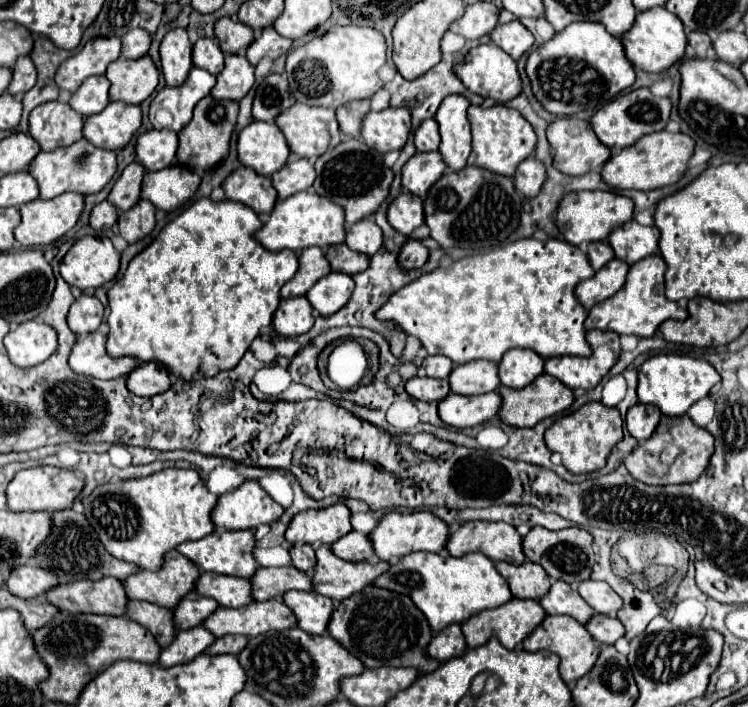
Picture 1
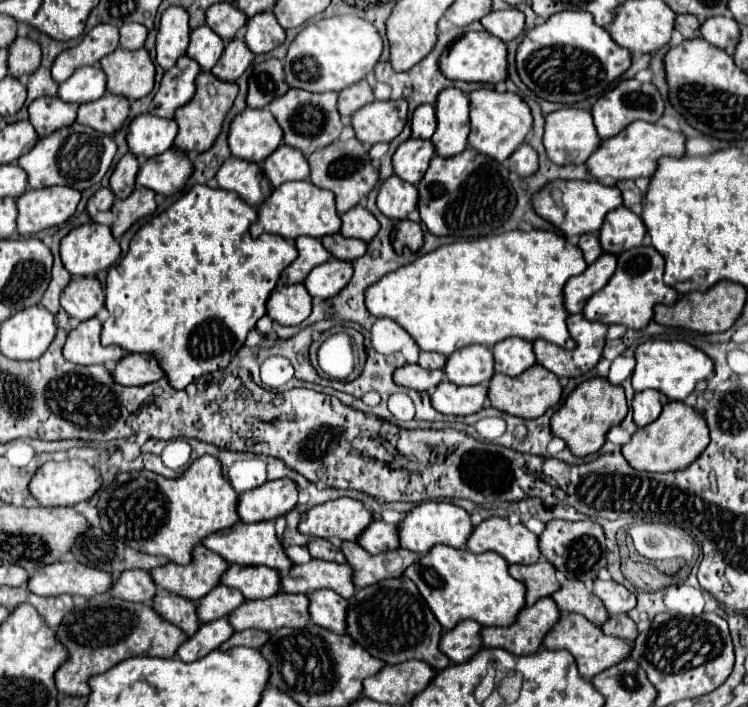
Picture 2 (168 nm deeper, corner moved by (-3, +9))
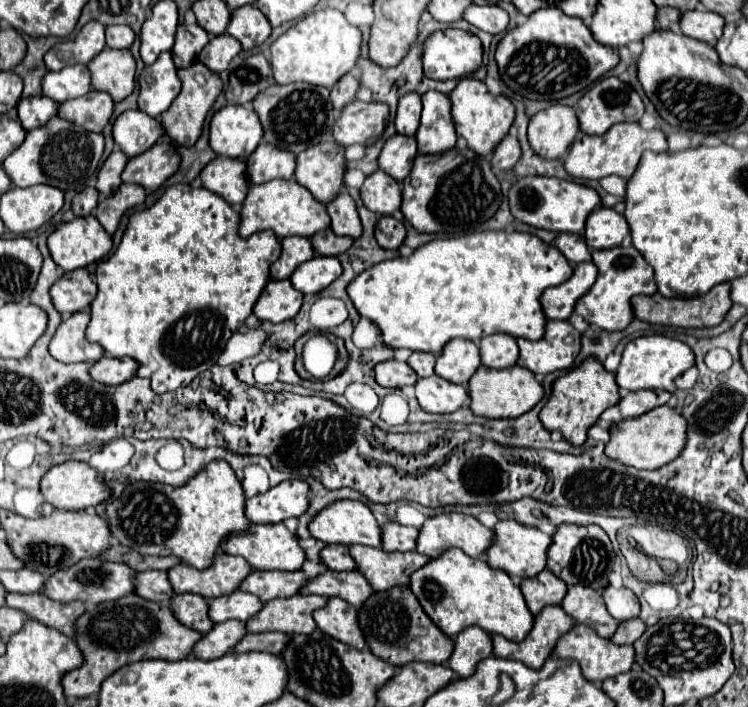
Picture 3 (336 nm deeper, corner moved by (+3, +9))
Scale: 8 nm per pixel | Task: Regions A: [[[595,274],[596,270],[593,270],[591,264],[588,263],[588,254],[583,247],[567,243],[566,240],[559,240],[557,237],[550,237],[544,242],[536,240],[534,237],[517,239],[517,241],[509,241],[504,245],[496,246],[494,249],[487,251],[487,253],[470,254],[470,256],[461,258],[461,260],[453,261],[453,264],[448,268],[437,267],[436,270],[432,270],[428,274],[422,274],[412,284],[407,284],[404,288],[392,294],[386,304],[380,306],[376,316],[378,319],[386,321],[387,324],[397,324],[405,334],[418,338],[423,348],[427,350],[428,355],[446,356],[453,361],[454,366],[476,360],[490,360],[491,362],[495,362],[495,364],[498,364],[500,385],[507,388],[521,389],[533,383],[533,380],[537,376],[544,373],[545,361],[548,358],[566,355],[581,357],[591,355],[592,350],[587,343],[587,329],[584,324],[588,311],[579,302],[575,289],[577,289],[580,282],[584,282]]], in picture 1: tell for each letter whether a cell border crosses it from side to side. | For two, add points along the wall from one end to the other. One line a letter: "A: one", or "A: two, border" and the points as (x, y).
A: two, border (546, 360), (532, 349), (511, 348), (498, 363)

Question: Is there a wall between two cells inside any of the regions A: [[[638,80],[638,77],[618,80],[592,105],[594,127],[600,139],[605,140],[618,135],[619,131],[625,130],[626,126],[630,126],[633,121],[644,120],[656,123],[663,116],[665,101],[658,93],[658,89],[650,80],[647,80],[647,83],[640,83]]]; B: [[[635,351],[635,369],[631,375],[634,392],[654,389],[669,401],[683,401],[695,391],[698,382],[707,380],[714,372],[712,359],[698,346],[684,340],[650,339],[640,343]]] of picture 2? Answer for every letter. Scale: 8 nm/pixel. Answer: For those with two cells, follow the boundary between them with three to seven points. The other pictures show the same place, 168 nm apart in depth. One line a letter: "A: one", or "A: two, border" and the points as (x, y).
A: one
B: one

